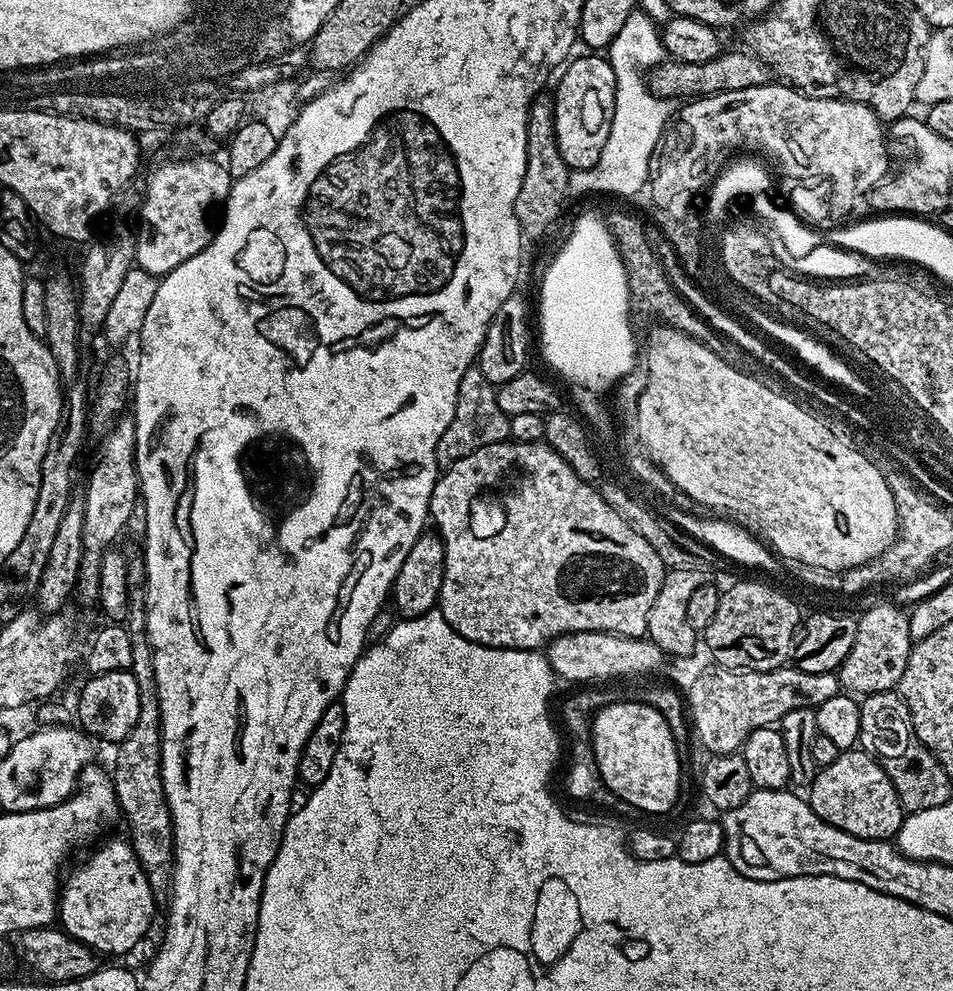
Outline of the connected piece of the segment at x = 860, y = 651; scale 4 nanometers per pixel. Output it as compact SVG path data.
M886 603L865 608L856 621L854 646L850 646L850 654L846 654L838 669L841 689L860 698L875 692L891 692L899 685L914 643L910 638L908 612L903 607Z

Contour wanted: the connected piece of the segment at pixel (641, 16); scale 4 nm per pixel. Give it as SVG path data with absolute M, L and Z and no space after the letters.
M637 10L626 18L622 30L618 30L618 38L606 49L606 59L612 64L616 75L614 118L611 120L610 135L598 156L595 165L588 168L573 169L568 175L568 191L572 197L588 194L614 194L616 196L634 196L649 183L654 157L664 131L667 129L671 103L657 97L648 88L646 73L665 59L664 42L661 29L644 10Z

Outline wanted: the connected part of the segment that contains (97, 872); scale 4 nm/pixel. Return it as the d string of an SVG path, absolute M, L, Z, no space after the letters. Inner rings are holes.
M127 839L106 840L89 860L82 861L69 876L67 873L63 877L58 892L59 927L104 958L130 951L147 934L152 915L158 911L150 882L146 882L131 843Z

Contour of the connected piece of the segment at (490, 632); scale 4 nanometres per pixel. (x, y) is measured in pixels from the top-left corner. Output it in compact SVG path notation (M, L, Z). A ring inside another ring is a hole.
M506 439L501 444L491 444L490 446L482 446L482 450L474 450L474 454L466 454L466 458L458 458L453 464L447 465L437 475L436 485L432 491L430 498L431 523L436 523L435 531L438 533L440 541L444 544L444 577L442 578L442 586L440 587L440 599L438 601L438 610L446 618L446 622L450 622L450 626L458 634L462 634L462 638L466 638L475 644L485 644L491 648L526 648L529 650L540 650L552 643L554 638L558 638L565 632L612 632L616 636L635 636L643 637L648 631L648 619L650 618L650 606L654 606L654 598L658 598L658 590L664 581L665 567L662 558L654 550L654 546L650 546L650 542L646 542L646 538L642 538L639 527L633 526L616 511L608 505L607 500L599 491L595 492L593 485L589 481L578 478L578 474L574 474L574 470L566 462L566 458L562 458L562 454L557 452L546 443L539 444L517 444L511 439Z

